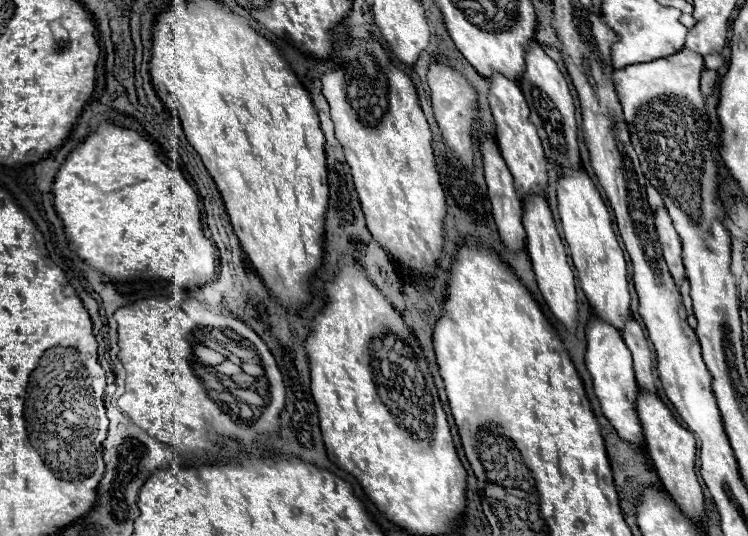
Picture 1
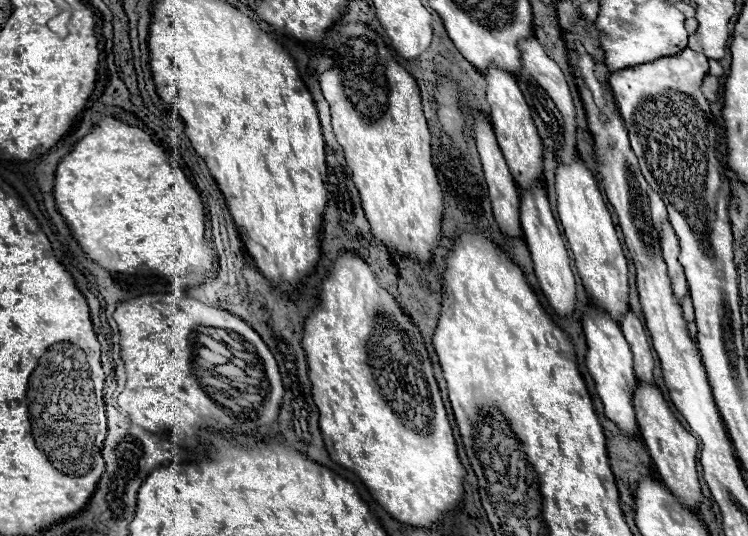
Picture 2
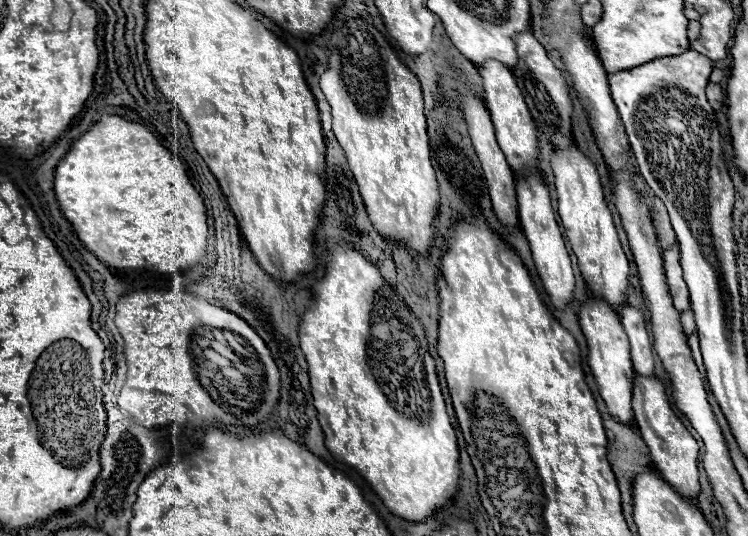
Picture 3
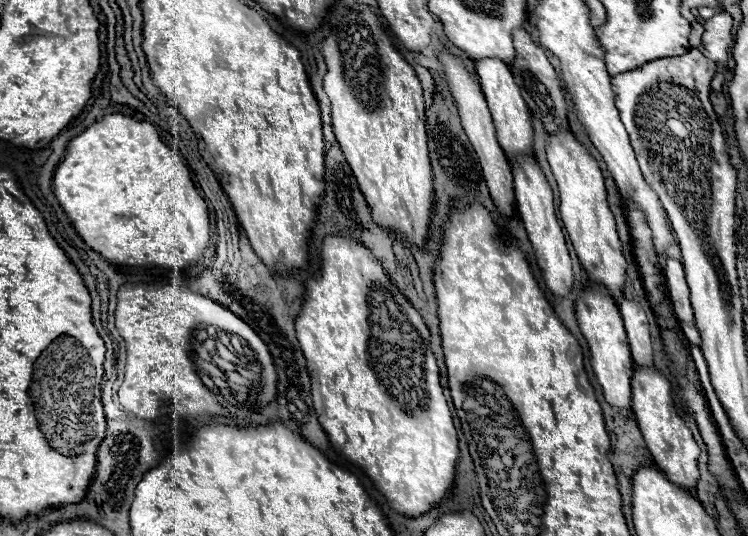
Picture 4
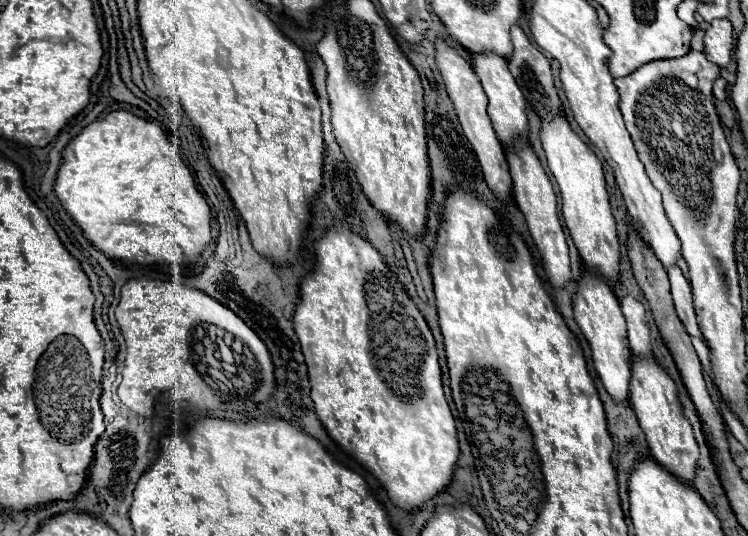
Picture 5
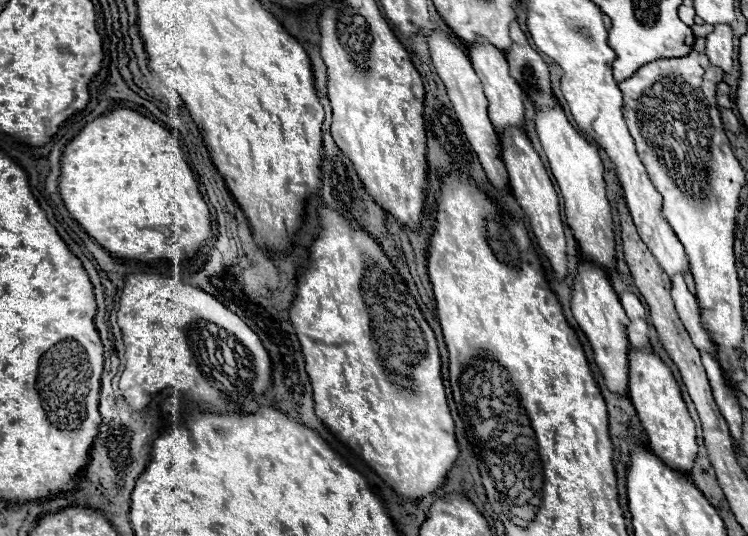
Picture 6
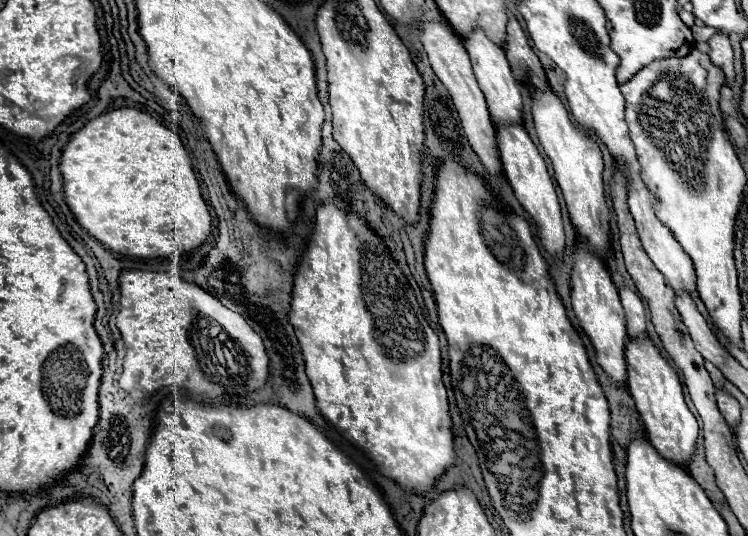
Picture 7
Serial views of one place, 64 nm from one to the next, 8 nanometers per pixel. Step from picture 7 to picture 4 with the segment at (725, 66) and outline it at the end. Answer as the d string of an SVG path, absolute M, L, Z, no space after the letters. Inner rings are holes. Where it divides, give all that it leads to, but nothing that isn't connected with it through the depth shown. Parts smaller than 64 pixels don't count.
M722 10L704 22L702 44L698 46L698 50L714 62L726 62L730 42L732 42L732 16Z

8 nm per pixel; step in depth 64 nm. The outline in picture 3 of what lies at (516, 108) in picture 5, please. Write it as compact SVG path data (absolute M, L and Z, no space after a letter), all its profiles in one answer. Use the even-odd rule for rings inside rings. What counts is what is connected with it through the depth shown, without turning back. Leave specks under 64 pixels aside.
M486 60L478 72L484 78L484 90L486 90L486 106L490 110L494 128L496 128L496 138L498 144L510 164L510 168L514 170L516 176L520 174L528 174L528 170L536 170L538 168L538 136L536 136L536 124L530 116L530 110L524 102L524 96L520 92L520 88L516 86L516 80L510 72L510 68L506 68L504 64L500 64L498 60Z

